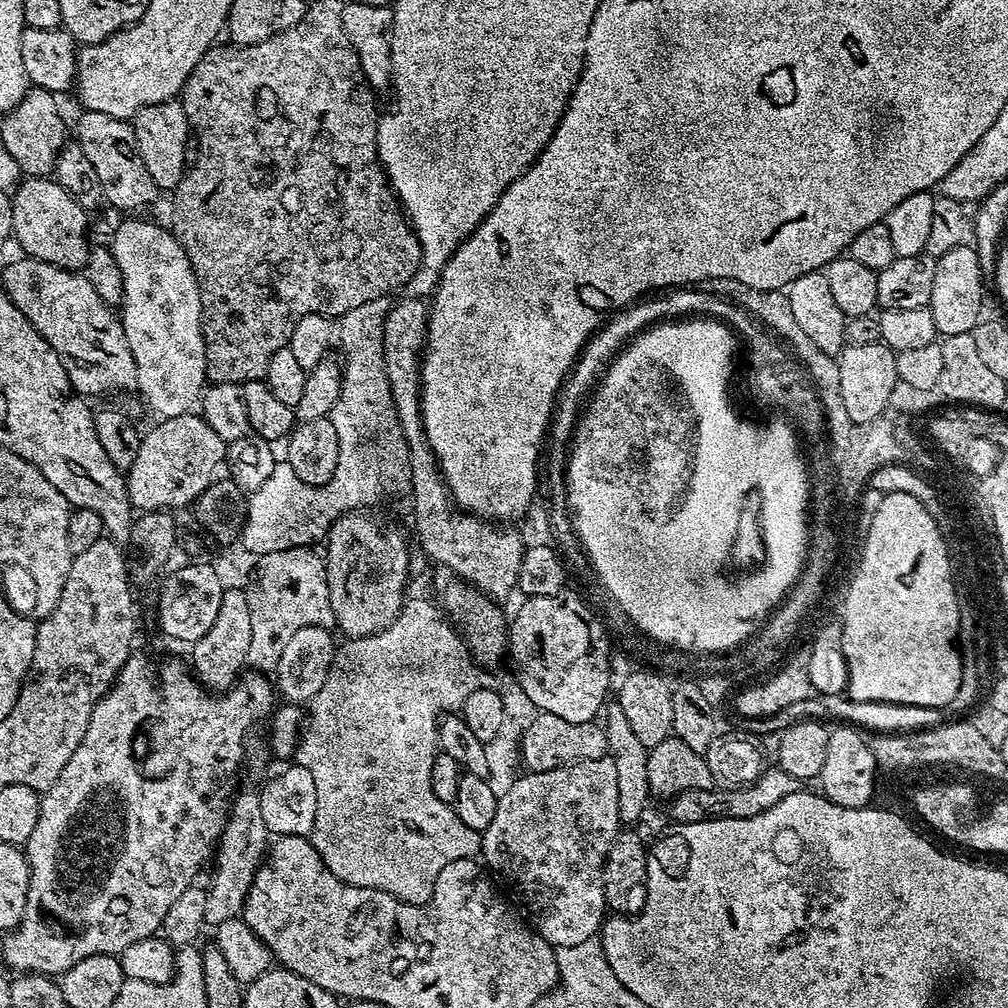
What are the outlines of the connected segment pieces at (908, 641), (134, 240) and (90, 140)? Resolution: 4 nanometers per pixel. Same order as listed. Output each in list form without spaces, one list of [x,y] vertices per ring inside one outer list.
[[[910,494],[881,495],[881,506],[874,514],[874,522],[864,536],[865,550],[862,552],[862,567],[853,576],[852,589],[848,591],[849,605],[846,610],[842,650],[846,650],[846,666],[848,667],[847,695],[853,700],[870,700],[886,704],[913,704],[920,707],[947,709],[954,702],[954,694],[958,694],[958,686],[964,677],[964,663],[960,660],[957,648],[959,634],[959,599],[956,596],[955,582],[952,577],[951,558],[948,546],[936,520],[926,510],[918,498],[910,498]]]
[[[126,218],[116,230],[112,242],[110,241],[110,249],[120,270],[122,270],[123,278],[123,300],[120,305],[121,324],[126,340],[130,345],[132,355],[134,355],[135,374],[137,391],[142,392],[149,406],[158,413],[159,417],[170,418],[178,415],[191,413],[199,403],[203,395],[204,387],[207,381],[205,374],[205,340],[201,334],[201,294],[197,288],[197,278],[190,266],[189,259],[186,258],[185,251],[182,250],[181,244],[177,242],[175,235],[167,228],[162,228],[160,225],[148,220],[132,220],[136,218]]]
[[[81,111],[81,116],[76,120],[75,143],[82,146],[88,159],[94,166],[102,182],[104,199],[110,205],[121,208],[124,214],[132,214],[135,208],[144,208],[152,204],[158,195],[158,189],[154,178],[146,171],[142,162],[142,154],[138,154],[138,142],[134,138],[134,130],[131,123],[118,118],[110,118],[110,114],[98,114],[97,112]]]

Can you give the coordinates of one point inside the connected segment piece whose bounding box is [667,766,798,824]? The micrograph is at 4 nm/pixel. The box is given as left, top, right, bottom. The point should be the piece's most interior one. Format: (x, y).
(689, 806)

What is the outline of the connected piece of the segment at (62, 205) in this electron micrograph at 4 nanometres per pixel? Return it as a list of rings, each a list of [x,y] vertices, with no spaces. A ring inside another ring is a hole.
[[[28,178],[10,196],[12,236],[24,247],[25,257],[53,264],[56,268],[83,269],[90,247],[89,213],[52,178]]]

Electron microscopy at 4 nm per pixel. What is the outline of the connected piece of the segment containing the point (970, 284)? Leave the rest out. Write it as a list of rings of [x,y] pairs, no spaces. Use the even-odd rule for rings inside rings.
[[[963,244],[936,261],[934,270],[934,294],[930,294],[928,307],[934,314],[934,326],[941,337],[966,334],[976,329],[984,308],[984,283],[986,277],[980,268],[975,247]]]

